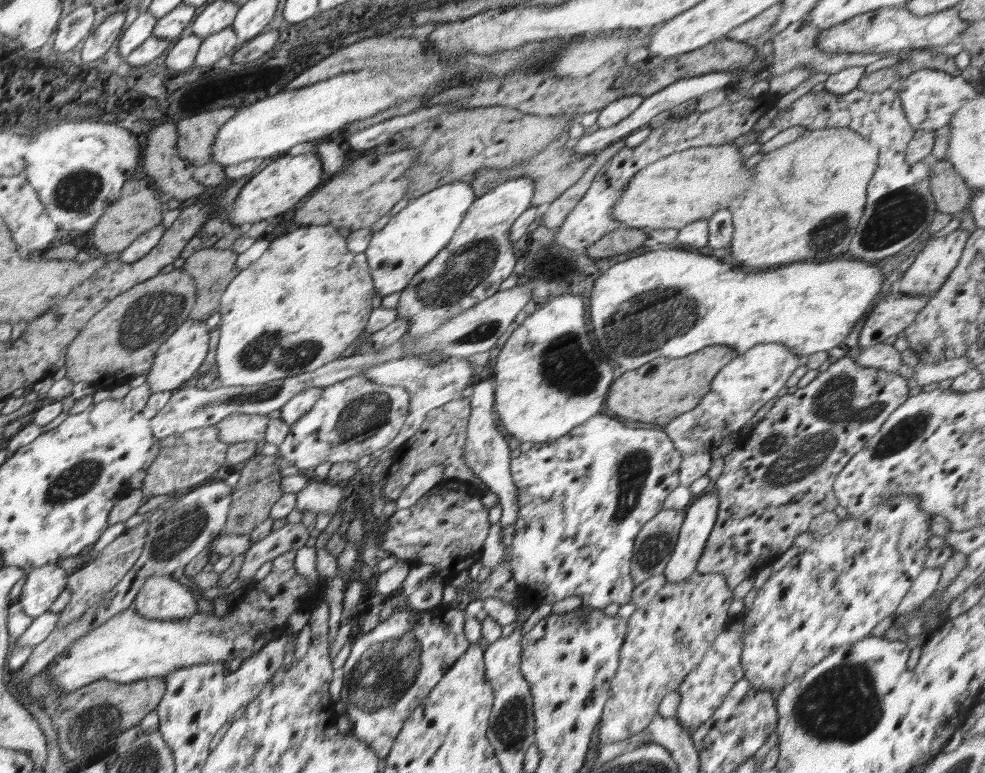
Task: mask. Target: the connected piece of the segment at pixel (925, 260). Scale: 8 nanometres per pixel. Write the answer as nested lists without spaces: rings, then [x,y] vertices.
[[[958,229],[937,240],[930,240],[924,249],[918,253],[912,266],[904,272],[904,276],[890,286],[890,290],[893,290],[891,292],[906,296],[934,296],[958,265],[968,238],[967,231]]]

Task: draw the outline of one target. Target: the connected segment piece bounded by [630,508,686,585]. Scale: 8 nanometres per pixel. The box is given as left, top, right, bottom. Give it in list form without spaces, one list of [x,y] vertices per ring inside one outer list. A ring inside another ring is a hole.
[[[663,508],[640,529],[630,561],[631,577],[635,585],[664,572],[675,549],[684,518],[686,513],[683,508]]]

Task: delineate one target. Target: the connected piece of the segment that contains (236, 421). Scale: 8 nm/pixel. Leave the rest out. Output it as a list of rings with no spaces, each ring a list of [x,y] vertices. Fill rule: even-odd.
[[[230,415],[215,424],[218,438],[226,444],[236,444],[246,440],[261,441],[270,419],[269,415]]]

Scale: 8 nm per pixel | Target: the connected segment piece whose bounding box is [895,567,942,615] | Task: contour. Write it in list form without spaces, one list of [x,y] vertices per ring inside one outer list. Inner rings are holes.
[[[924,568],[922,572],[911,581],[911,587],[908,589],[906,596],[896,608],[895,613],[911,614],[913,610],[920,608],[936,590],[938,581],[940,580],[941,568]]]

